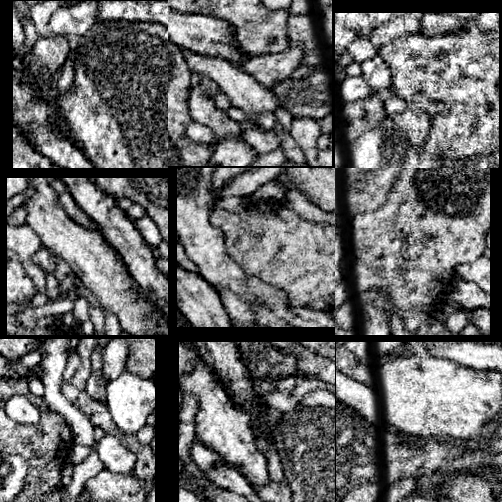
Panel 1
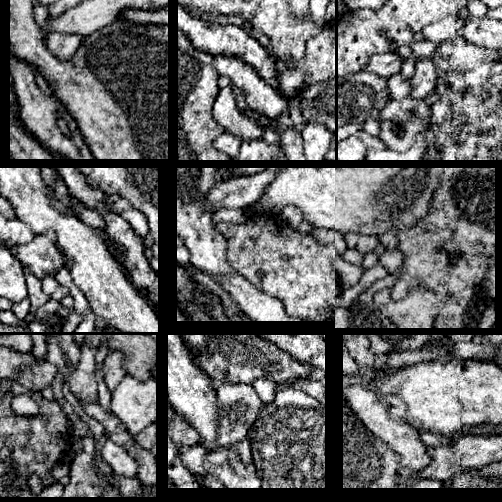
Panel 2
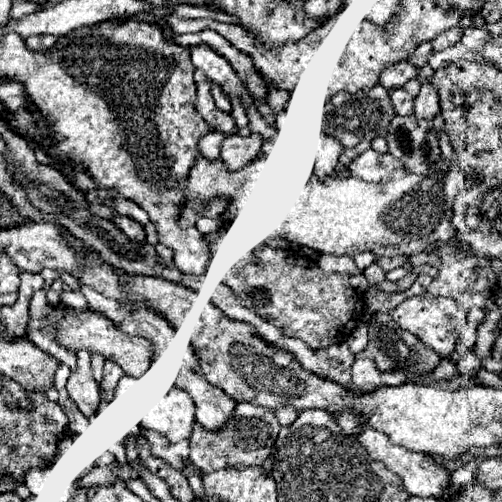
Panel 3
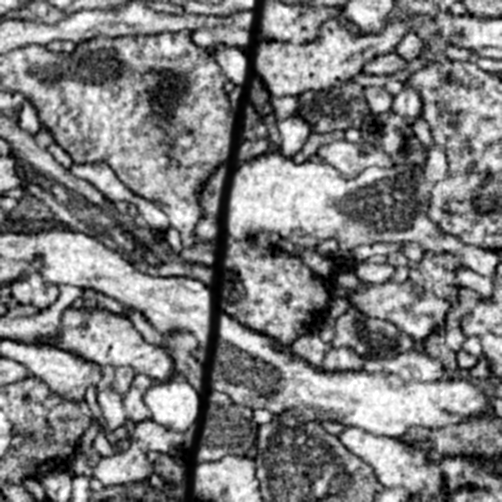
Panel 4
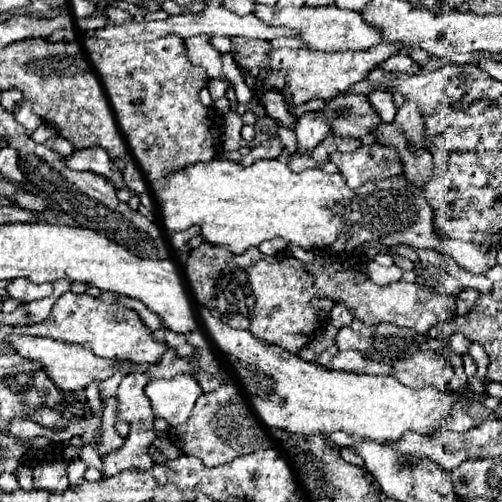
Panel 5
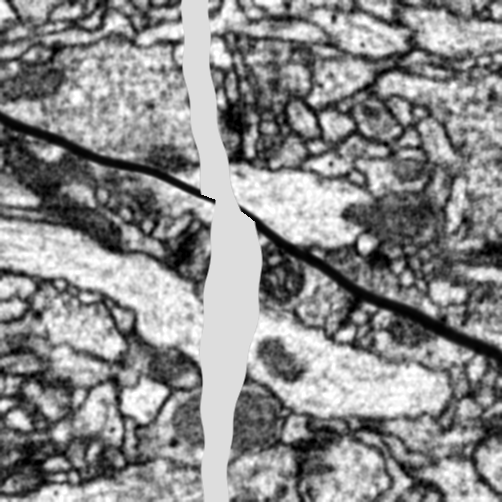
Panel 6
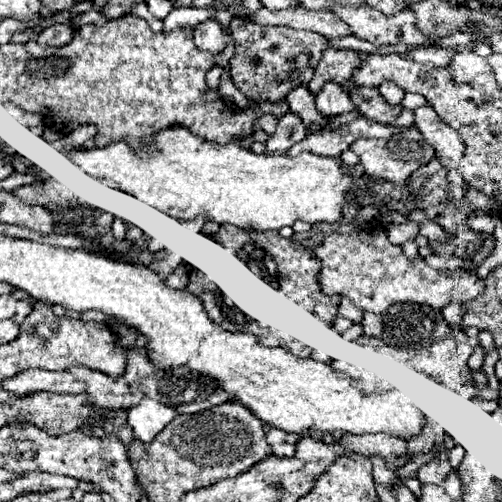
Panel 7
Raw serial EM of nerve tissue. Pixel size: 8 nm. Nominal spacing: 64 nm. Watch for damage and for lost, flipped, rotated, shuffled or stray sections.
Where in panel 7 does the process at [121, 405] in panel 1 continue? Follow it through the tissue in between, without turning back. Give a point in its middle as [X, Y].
[151, 418]

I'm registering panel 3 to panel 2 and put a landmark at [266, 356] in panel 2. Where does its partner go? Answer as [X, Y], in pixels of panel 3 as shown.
[286, 376]

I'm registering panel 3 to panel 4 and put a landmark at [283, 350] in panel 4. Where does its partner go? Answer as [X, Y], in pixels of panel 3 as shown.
[310, 359]

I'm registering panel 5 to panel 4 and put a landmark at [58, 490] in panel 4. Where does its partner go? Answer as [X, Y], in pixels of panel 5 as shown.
[55, 484]

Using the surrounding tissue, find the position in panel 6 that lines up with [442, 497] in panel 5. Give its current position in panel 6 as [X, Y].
[462, 482]

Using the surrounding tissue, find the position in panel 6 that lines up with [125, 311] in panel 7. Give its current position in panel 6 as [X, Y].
[120, 289]

